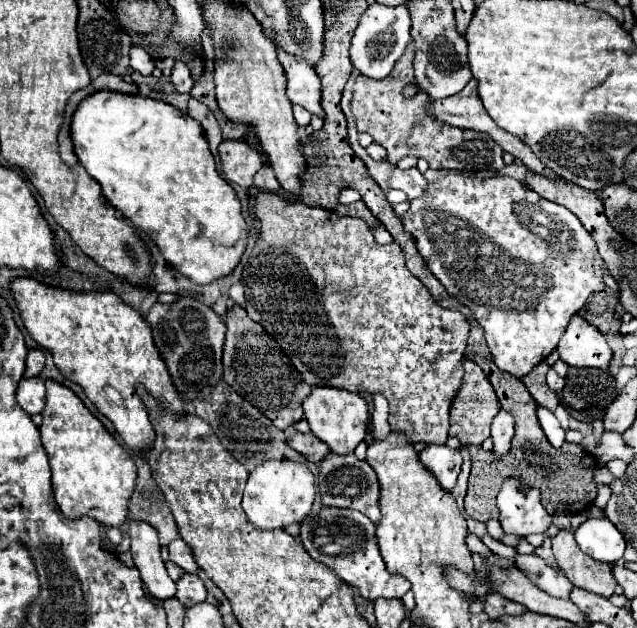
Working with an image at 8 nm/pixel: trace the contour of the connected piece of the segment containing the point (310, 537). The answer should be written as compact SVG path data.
M323 507L317 515L311 515L307 521L301 523L299 539L315 561L325 563L341 581L347 581L351 587L359 589L361 597L369 601L375 601L379 597L401 599L411 589L411 583L405 577L391 575L387 571L379 553L375 525L359 511Z

